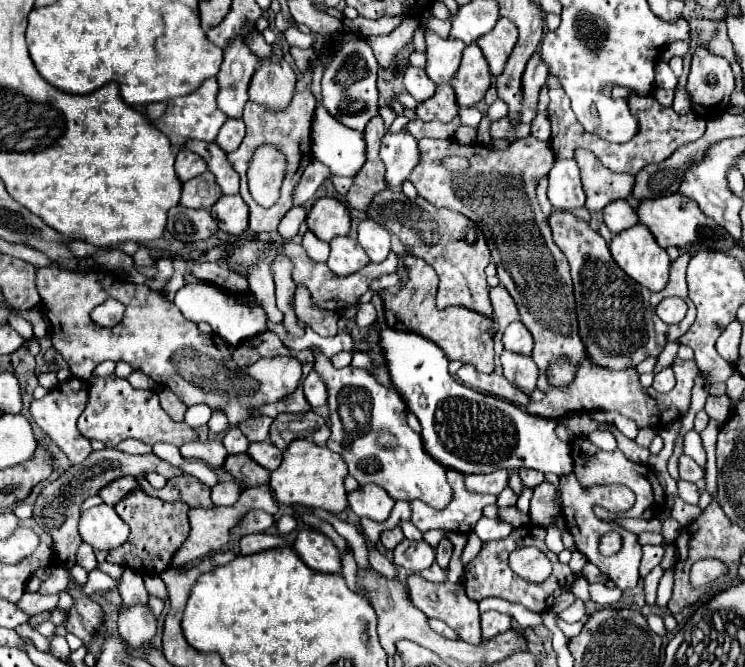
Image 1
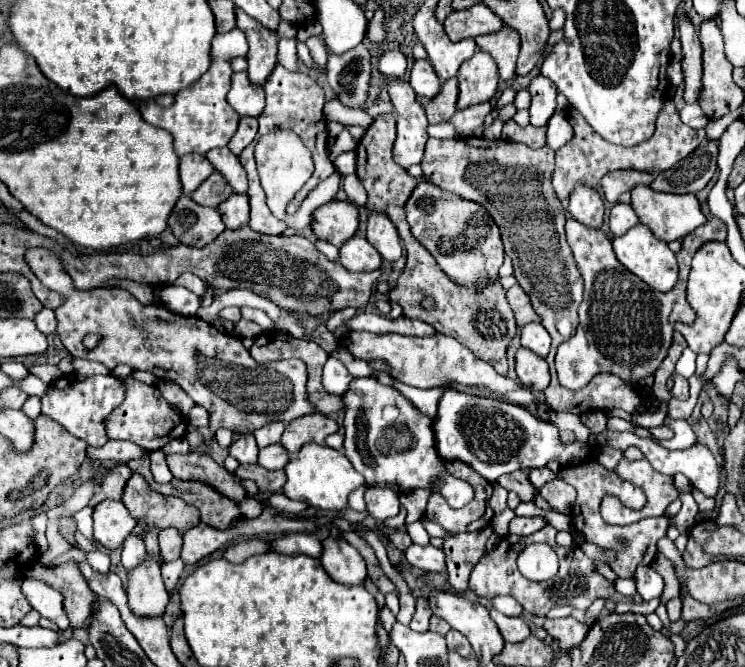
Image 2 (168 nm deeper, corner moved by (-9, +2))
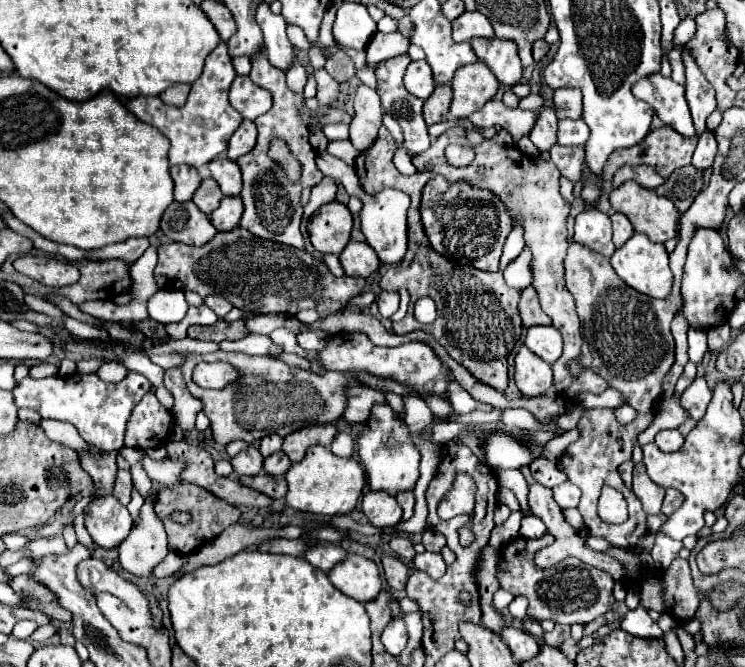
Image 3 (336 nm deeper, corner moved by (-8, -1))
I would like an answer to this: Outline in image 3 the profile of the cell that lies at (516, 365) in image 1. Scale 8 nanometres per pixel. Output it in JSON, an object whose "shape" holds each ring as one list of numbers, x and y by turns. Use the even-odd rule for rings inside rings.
{"shape":[[521,346,515,356,515,384,523,396,543,396,553,384,551,366]]}

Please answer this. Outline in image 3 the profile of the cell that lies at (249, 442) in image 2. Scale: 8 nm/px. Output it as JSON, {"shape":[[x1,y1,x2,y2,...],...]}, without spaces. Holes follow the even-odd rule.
{"shape":[[249,446,245,452,237,454,235,458,231,458,233,464,233,472,237,476,257,476,263,470,263,456,255,446]]}

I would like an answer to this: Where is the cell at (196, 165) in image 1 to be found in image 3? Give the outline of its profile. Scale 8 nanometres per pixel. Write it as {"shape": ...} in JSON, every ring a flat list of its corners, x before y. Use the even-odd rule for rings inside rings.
{"shape":[[171,166,171,178,173,178,173,196,177,202,187,202,191,200,193,192,197,190,201,176,197,170,191,170,189,166]]}

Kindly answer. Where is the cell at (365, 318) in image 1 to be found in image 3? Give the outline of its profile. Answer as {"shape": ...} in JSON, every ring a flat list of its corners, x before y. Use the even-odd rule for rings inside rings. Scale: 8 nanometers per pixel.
{"shape":[[381,292,377,296,377,304,379,304,379,314,383,318,389,318,399,306,399,294,397,292]]}

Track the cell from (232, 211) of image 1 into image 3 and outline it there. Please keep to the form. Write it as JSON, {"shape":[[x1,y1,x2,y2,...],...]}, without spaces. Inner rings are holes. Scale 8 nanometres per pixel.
{"shape":[[231,196,231,198,223,198,219,208,213,210,211,214,211,222,215,224,215,228,219,232,231,232,233,228,239,226,243,214,243,202,241,196]]}

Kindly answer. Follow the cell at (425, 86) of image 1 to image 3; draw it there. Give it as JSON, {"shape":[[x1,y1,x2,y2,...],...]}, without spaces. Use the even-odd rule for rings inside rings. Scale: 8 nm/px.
{"shape":[[417,60,417,62,411,62,405,70,405,76,403,76,403,84,405,88,421,98,421,100,427,100,435,88,435,82,433,82,433,74,431,74,431,68,427,64,427,60]]}

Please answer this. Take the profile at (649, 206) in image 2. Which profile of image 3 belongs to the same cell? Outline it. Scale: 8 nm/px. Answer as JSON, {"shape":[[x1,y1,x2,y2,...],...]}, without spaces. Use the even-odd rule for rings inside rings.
{"shape":[[627,180,621,186,617,186,615,190,611,190,609,202,611,202,611,208,615,212,621,212,621,214,625,214,629,218,635,232,647,234,651,242,665,242,665,240,675,238,675,226,677,226,679,212,675,210,675,204,671,204,667,198,639,186,633,180]]}

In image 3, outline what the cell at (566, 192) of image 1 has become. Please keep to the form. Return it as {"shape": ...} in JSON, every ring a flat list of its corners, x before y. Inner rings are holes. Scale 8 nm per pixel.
{"shape":[[599,210,581,212,575,218,573,242,609,258,615,252,615,246,611,242,611,220,609,220,609,216,599,212]]}

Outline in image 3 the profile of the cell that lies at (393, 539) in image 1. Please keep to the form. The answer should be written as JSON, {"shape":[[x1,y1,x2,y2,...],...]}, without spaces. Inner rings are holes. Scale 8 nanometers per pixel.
{"shape":[[393,536,391,542,389,542,391,550,405,562,411,562,415,558,415,550,413,550,413,544,409,542,409,538,405,536]]}

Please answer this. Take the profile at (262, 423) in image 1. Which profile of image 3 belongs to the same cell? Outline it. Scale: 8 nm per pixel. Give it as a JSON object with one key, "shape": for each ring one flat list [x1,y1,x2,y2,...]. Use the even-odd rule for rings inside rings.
{"shape":[[269,434,269,436,265,436,265,438,259,442,259,452,267,458,267,456,279,452,279,450,281,450,281,444,283,444,283,438,281,438,279,434]]}

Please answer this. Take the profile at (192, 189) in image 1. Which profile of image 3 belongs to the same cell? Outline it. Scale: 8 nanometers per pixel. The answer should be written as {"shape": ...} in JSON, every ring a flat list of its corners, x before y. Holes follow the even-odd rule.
{"shape":[[205,178,201,182,201,186,193,194,195,206,205,214,211,214,219,206,221,198,223,198,223,194,221,194,221,190,219,190,219,186,217,186,217,182,213,178]]}

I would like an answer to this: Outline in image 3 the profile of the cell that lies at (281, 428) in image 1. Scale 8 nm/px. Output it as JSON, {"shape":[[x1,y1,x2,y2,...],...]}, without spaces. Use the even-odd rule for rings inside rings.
{"shape":[[333,424,327,426,309,426,297,432,291,432,289,436,285,436,283,442,283,452,289,456,291,462,299,462,309,446,321,444,321,446,329,446,333,442,337,434,337,428]]}

